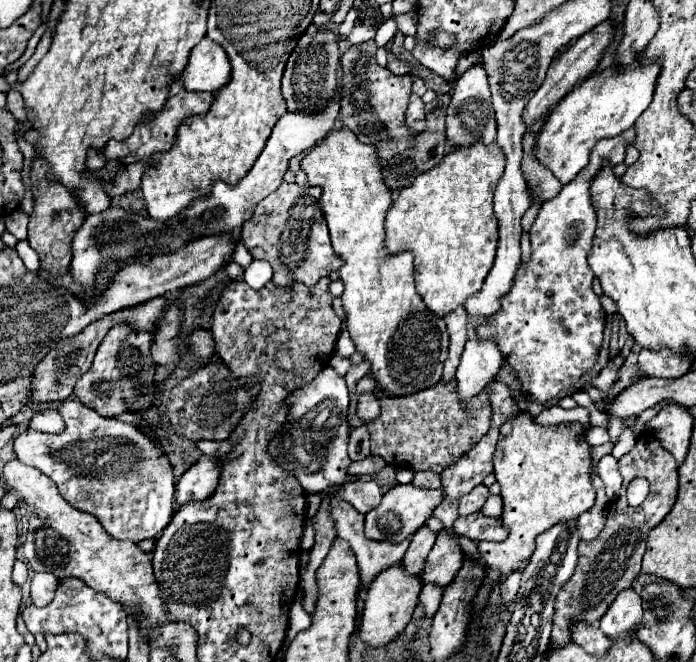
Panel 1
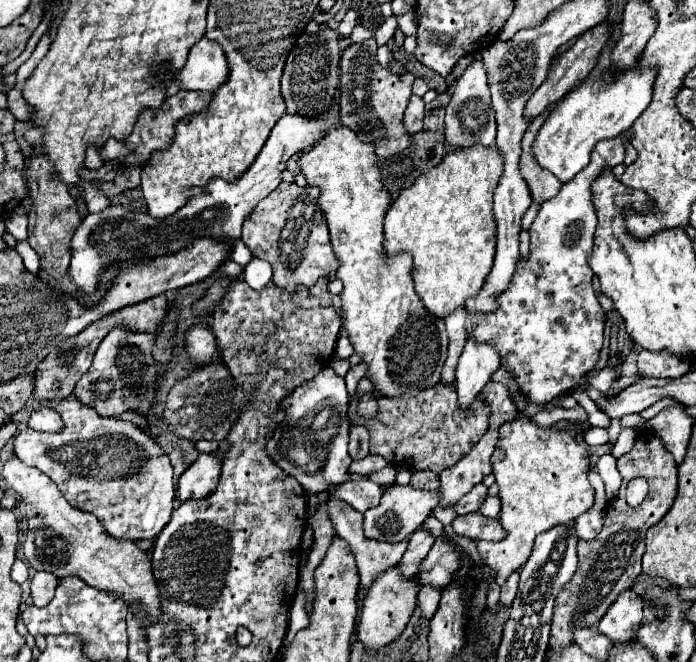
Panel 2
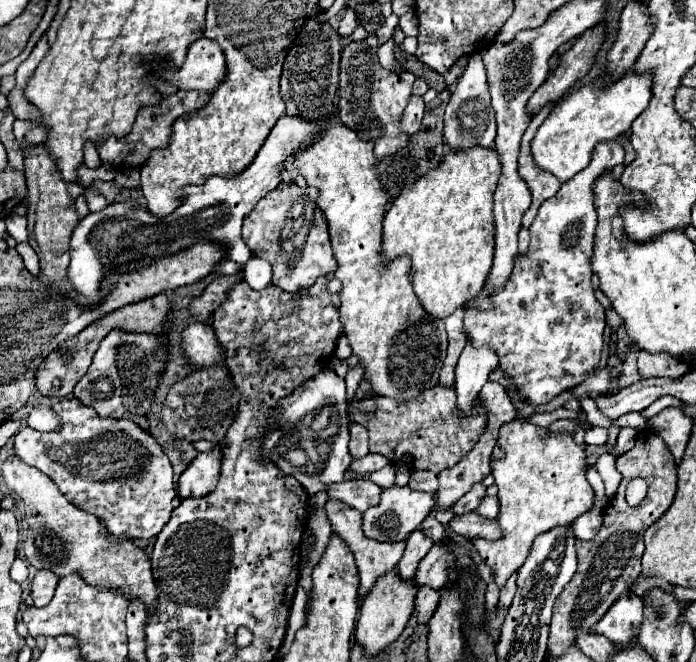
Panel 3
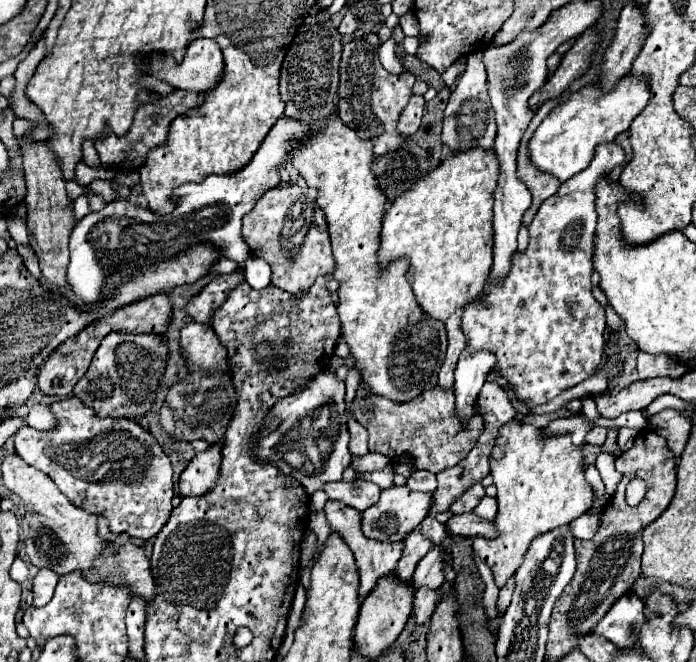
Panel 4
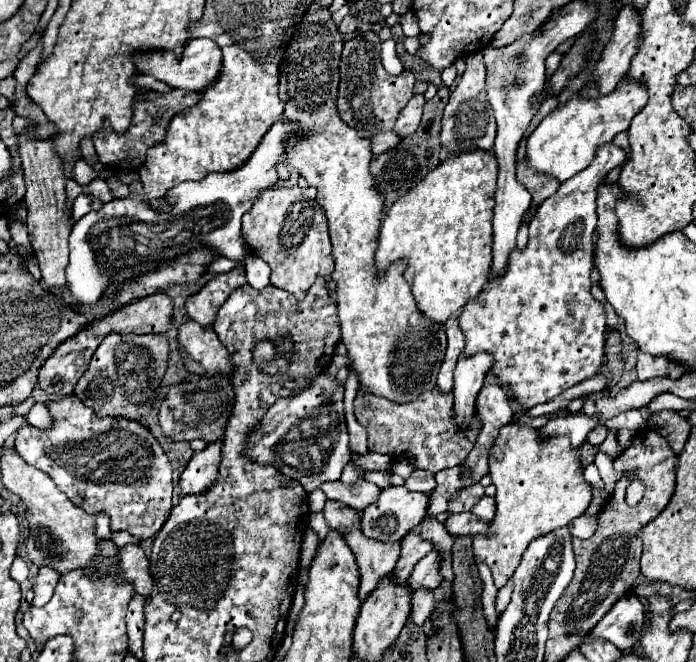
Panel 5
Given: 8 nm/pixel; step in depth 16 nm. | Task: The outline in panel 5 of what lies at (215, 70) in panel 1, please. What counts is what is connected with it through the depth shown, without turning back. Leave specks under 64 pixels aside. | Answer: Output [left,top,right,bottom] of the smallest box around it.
[134,38,222,92]

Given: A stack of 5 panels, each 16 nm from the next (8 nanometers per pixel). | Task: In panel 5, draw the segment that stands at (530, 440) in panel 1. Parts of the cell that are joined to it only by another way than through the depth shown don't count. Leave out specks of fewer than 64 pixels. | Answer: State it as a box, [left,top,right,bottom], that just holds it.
[474,422,592,588]

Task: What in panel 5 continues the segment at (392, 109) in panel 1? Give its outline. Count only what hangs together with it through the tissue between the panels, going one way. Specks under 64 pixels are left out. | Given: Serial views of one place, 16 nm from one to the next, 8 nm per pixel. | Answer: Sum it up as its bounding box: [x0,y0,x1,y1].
[338,32,414,154]

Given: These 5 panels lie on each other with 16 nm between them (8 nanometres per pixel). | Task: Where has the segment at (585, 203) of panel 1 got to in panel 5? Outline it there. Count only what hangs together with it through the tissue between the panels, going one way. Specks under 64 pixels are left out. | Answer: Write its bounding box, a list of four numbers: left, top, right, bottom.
[460,142,626,408]

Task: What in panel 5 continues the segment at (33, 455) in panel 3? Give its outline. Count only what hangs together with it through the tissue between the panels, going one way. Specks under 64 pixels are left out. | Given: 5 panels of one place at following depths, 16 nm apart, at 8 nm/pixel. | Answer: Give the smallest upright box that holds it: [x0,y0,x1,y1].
[16,394,172,540]

